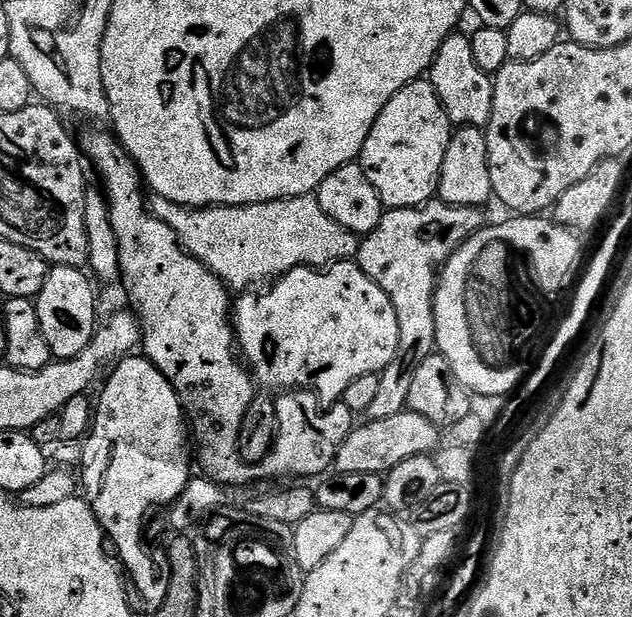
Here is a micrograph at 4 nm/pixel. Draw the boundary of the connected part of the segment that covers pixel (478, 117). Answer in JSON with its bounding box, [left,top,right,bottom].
[429,34,495,128]

